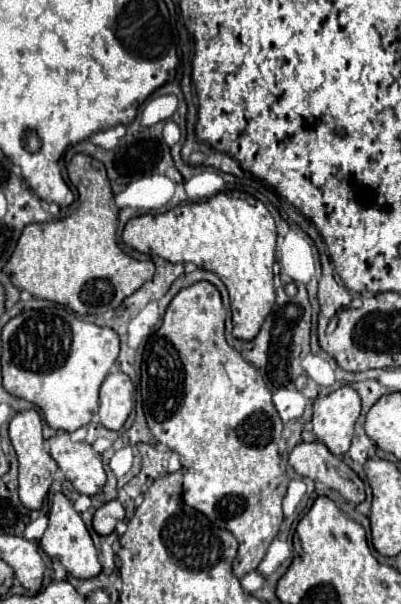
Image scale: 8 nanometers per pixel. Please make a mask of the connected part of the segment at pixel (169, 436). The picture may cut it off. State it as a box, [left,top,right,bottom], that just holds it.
[141,282,289,578]

